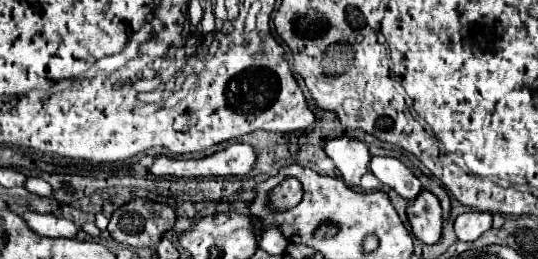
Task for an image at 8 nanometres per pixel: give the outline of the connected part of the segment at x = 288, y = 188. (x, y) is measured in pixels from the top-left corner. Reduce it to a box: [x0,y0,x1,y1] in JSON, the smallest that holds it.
[270,179,302,211]

